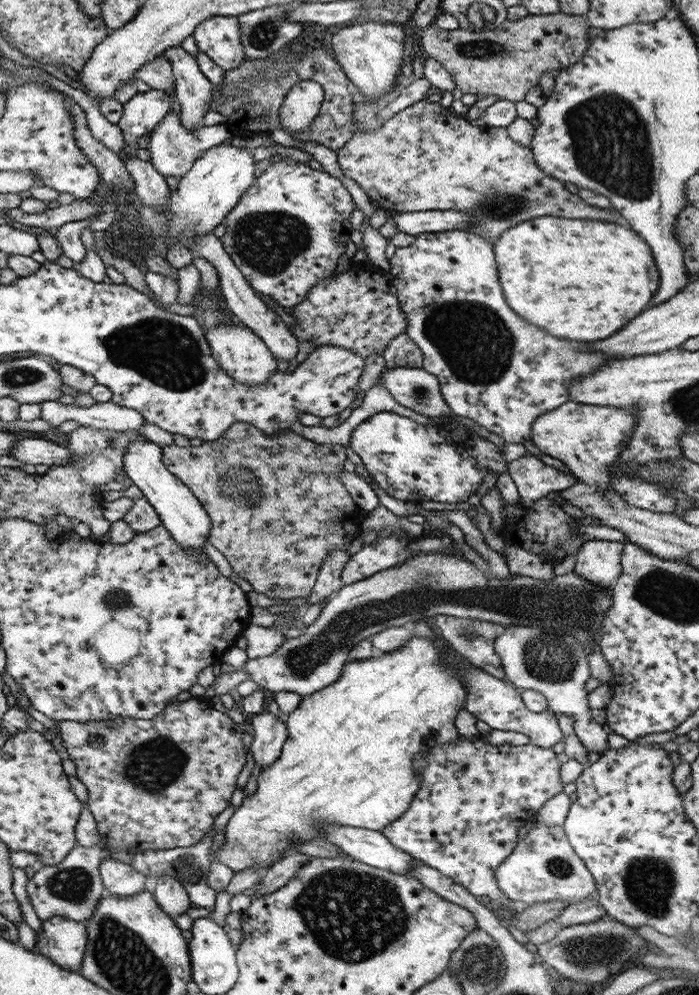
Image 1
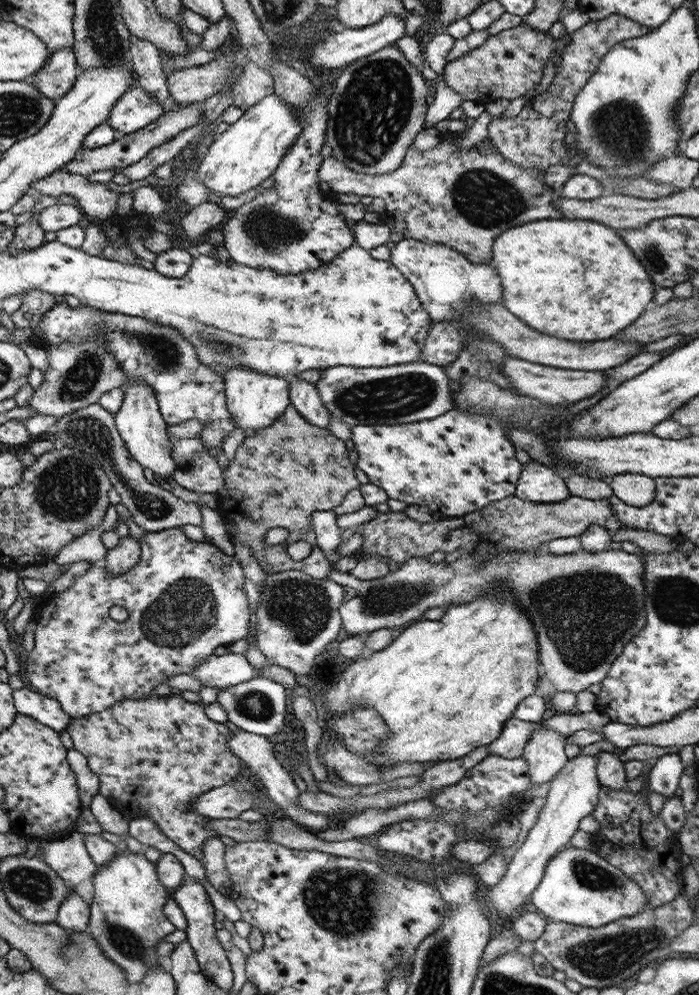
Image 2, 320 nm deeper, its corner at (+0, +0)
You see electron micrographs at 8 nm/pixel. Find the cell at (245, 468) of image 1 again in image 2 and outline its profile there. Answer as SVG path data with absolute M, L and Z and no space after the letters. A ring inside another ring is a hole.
M294 405L288 407L275 424L258 430L252 435L248 434L241 441L242 444L236 449L236 455L230 461L228 469L223 469L224 489L217 494L219 505L216 511L223 518L227 531L231 534L231 540L249 546L266 575L297 570L309 573L317 579L329 579L334 566L319 546L311 516L316 511L334 509L334 506L338 506L350 490L360 488L361 482L356 480L354 474L354 462L350 462L348 456L349 446L346 446L342 439L334 436L330 430L312 424ZM270 528L286 528L289 535L279 545L265 547L264 535ZM297 540L305 540L312 545L310 555L301 561L294 561L287 553L288 546Z

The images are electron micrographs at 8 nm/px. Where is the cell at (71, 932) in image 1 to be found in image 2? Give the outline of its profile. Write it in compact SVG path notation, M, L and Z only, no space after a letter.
M70 891L59 907L59 916L55 919L65 930L84 932L89 928L91 908L76 891Z

